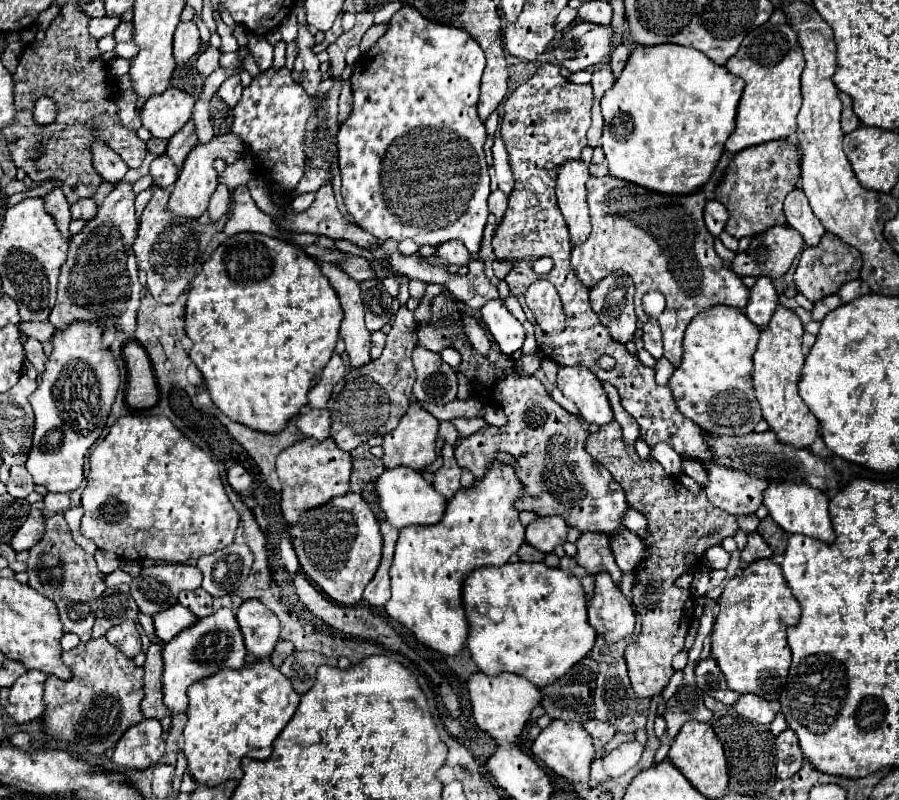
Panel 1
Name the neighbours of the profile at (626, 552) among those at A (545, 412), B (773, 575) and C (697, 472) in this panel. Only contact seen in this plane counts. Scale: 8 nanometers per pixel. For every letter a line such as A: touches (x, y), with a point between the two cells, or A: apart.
A: touches (616, 532)
B: apart
C: apart

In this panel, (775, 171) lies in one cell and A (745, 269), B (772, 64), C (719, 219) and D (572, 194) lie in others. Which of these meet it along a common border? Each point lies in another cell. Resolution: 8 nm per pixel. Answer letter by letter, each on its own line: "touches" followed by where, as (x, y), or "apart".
A: touches (770, 228)
B: touches (761, 143)
C: touches (727, 212)
D: apart

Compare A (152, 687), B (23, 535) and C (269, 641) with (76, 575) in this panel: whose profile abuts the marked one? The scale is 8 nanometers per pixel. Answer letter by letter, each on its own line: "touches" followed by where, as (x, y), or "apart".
A: apart
B: touches (42, 534)
C: apart

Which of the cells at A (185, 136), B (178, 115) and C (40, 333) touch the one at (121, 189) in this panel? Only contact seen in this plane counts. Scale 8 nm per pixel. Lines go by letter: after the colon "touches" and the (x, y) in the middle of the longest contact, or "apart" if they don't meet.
A: apart
B: apart
C: touches (51, 324)

